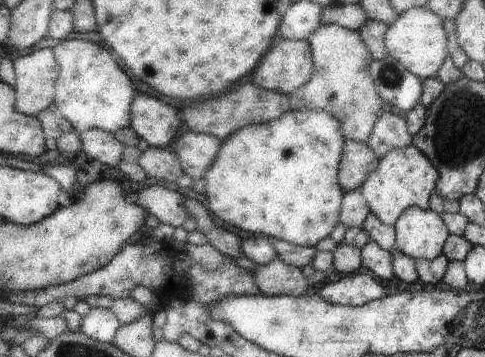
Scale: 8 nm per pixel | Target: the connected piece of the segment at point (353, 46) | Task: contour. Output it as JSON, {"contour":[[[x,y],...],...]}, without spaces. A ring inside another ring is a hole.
{"contour":[[[322,24],[305,41],[312,43],[311,56],[314,60],[314,73],[304,85],[294,89],[290,94],[292,109],[315,109],[330,112],[342,124],[346,140],[367,143],[376,120],[382,115],[384,101],[380,99],[381,95],[378,93],[374,78],[369,72],[369,65],[373,57],[360,32],[336,24]]]}

